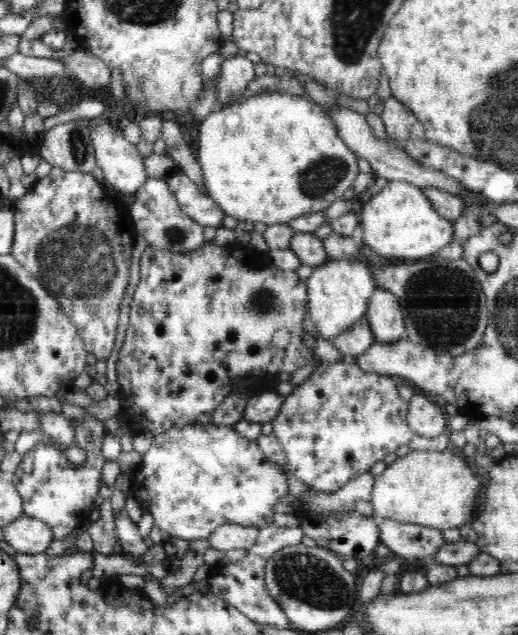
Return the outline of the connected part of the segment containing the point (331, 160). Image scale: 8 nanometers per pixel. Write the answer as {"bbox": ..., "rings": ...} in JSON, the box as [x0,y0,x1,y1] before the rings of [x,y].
{"bbox":[194,91,359,225],"rings":[[[263,91],[258,95],[243,98],[238,103],[231,106],[214,108],[205,119],[194,130],[198,139],[198,157],[203,171],[203,180],[205,181],[205,193],[212,198],[218,207],[228,215],[231,215],[238,221],[248,221],[256,223],[265,223],[266,225],[285,224],[287,221],[306,215],[309,213],[318,213],[324,211],[336,199],[342,199],[344,191],[348,191],[354,183],[354,179],[359,173],[358,156],[348,148],[348,145],[338,136],[336,125],[334,125],[332,116],[324,108],[314,102],[307,96],[297,96],[280,91]]]}

